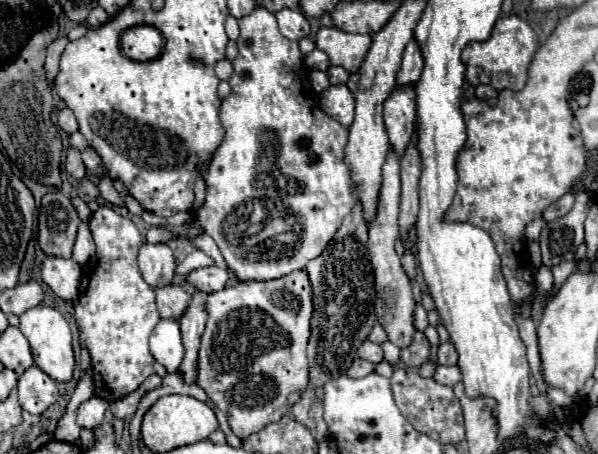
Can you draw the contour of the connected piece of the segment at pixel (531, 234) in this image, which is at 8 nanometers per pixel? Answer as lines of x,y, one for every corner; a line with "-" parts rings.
539,218
539,220
533,220
527,228
525,228
525,238
529,240
529,242
533,242
533,240
539,240
539,232
545,228
545,220
543,218

